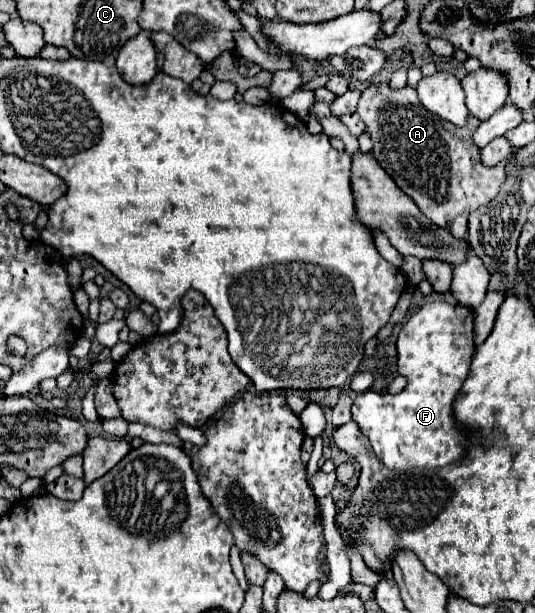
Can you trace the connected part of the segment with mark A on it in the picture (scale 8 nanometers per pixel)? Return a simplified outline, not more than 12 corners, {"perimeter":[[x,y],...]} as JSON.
{"perimeter":[[369,85],[357,113],[373,155],[455,239],[505,163],[479,165],[467,127],[445,129],[413,87]]}

